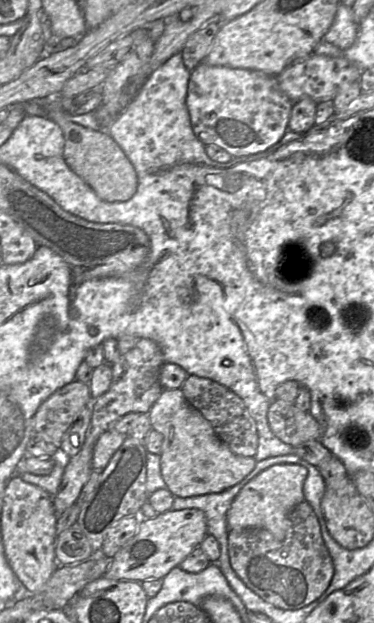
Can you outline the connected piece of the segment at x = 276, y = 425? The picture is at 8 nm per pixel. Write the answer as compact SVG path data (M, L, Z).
M275 399L268 409L267 420L272 433L292 447L320 440L322 436L322 427L317 420L294 403Z

